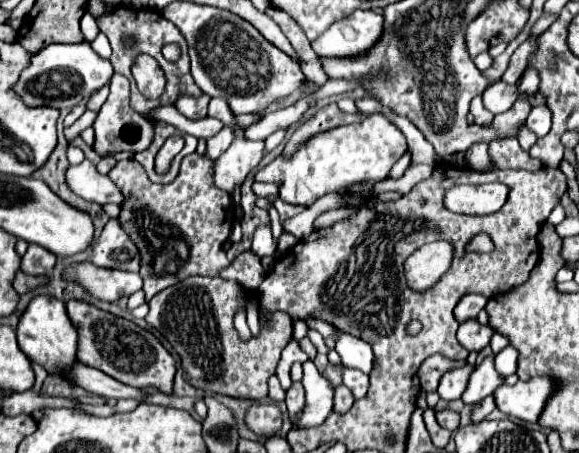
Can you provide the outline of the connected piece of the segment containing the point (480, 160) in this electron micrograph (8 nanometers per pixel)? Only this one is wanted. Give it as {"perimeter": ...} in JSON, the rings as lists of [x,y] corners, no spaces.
{"perimeter":[[[473,145],[465,151],[465,159],[473,169],[487,169],[489,167],[489,155],[487,155],[487,145]]]}

